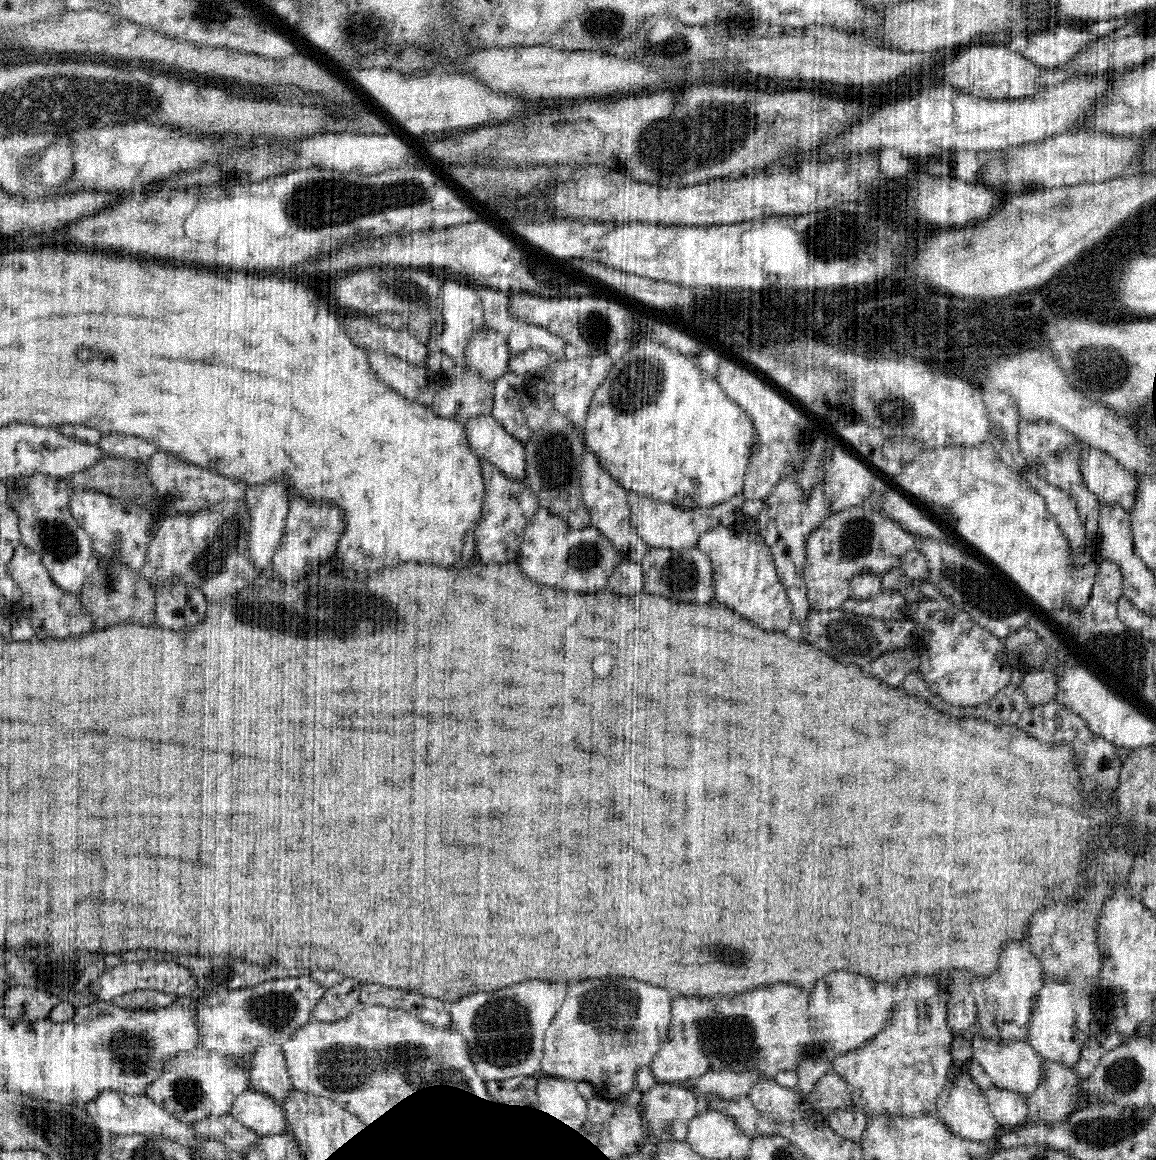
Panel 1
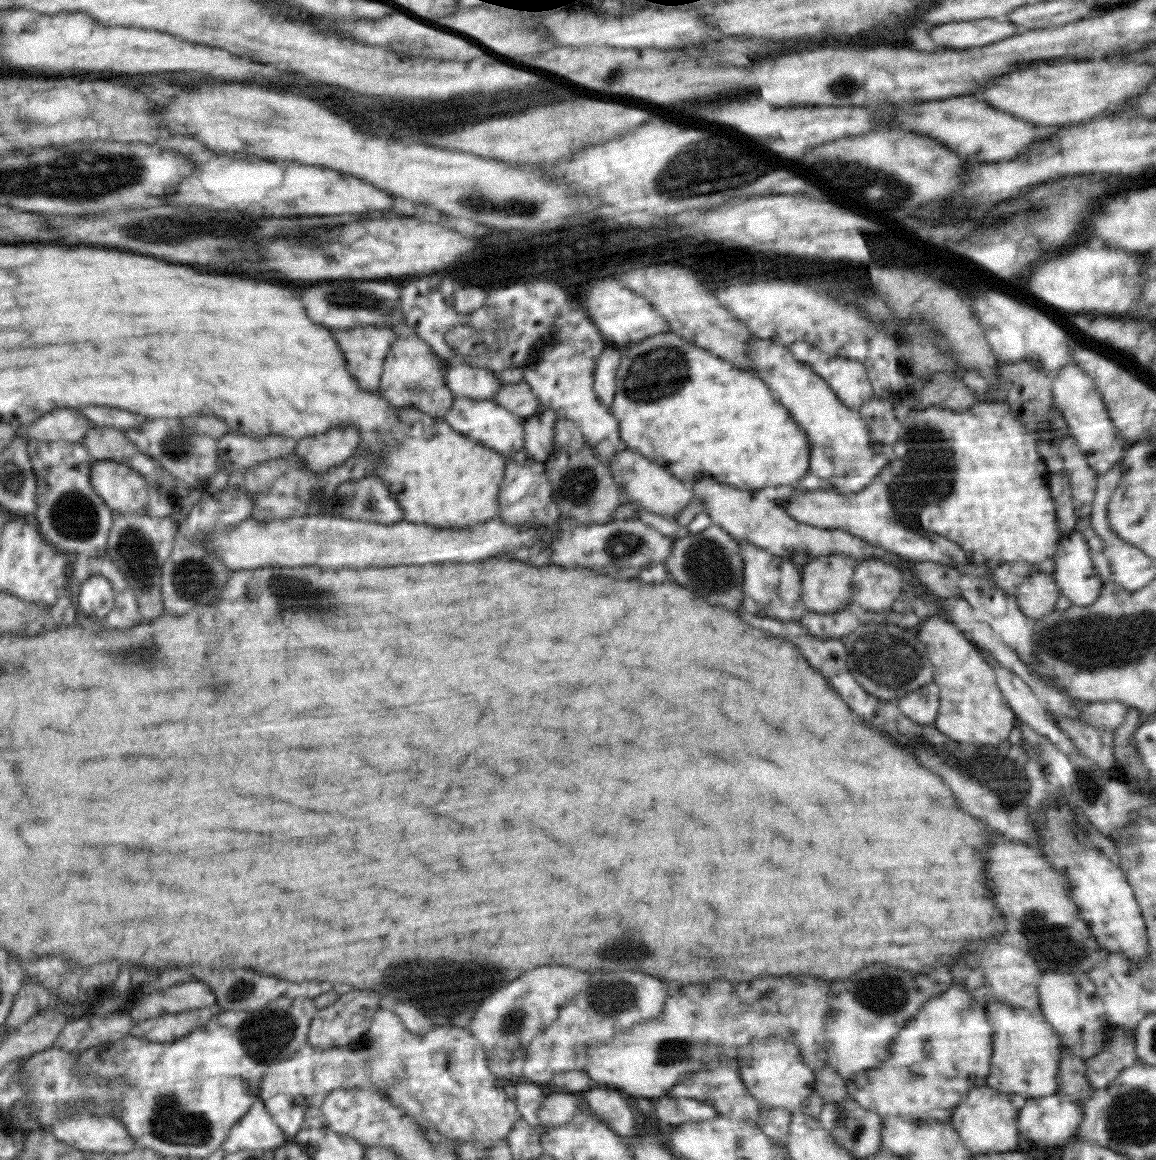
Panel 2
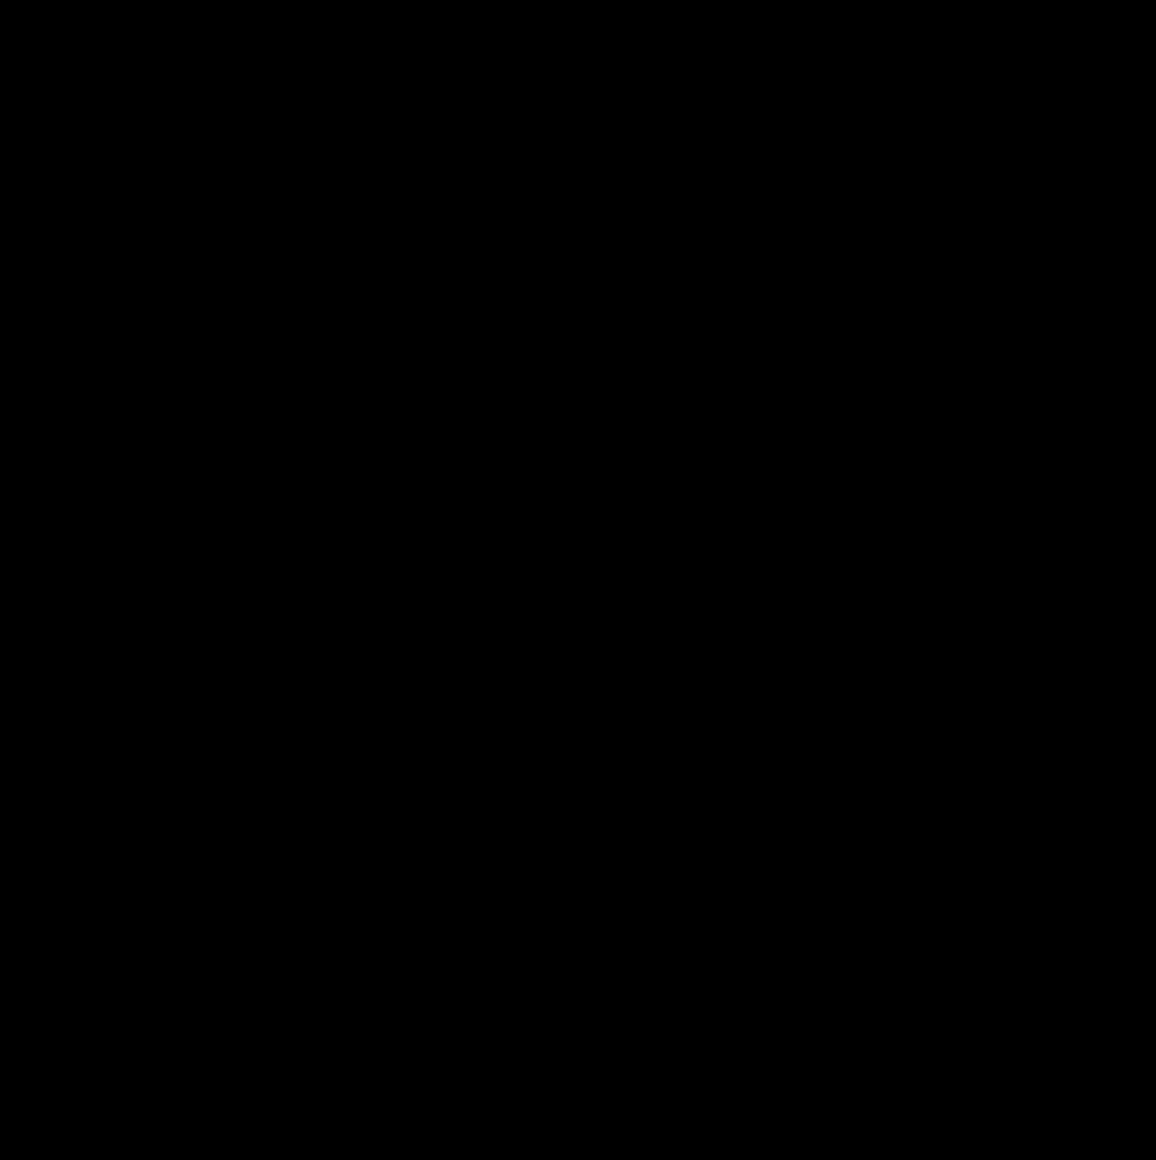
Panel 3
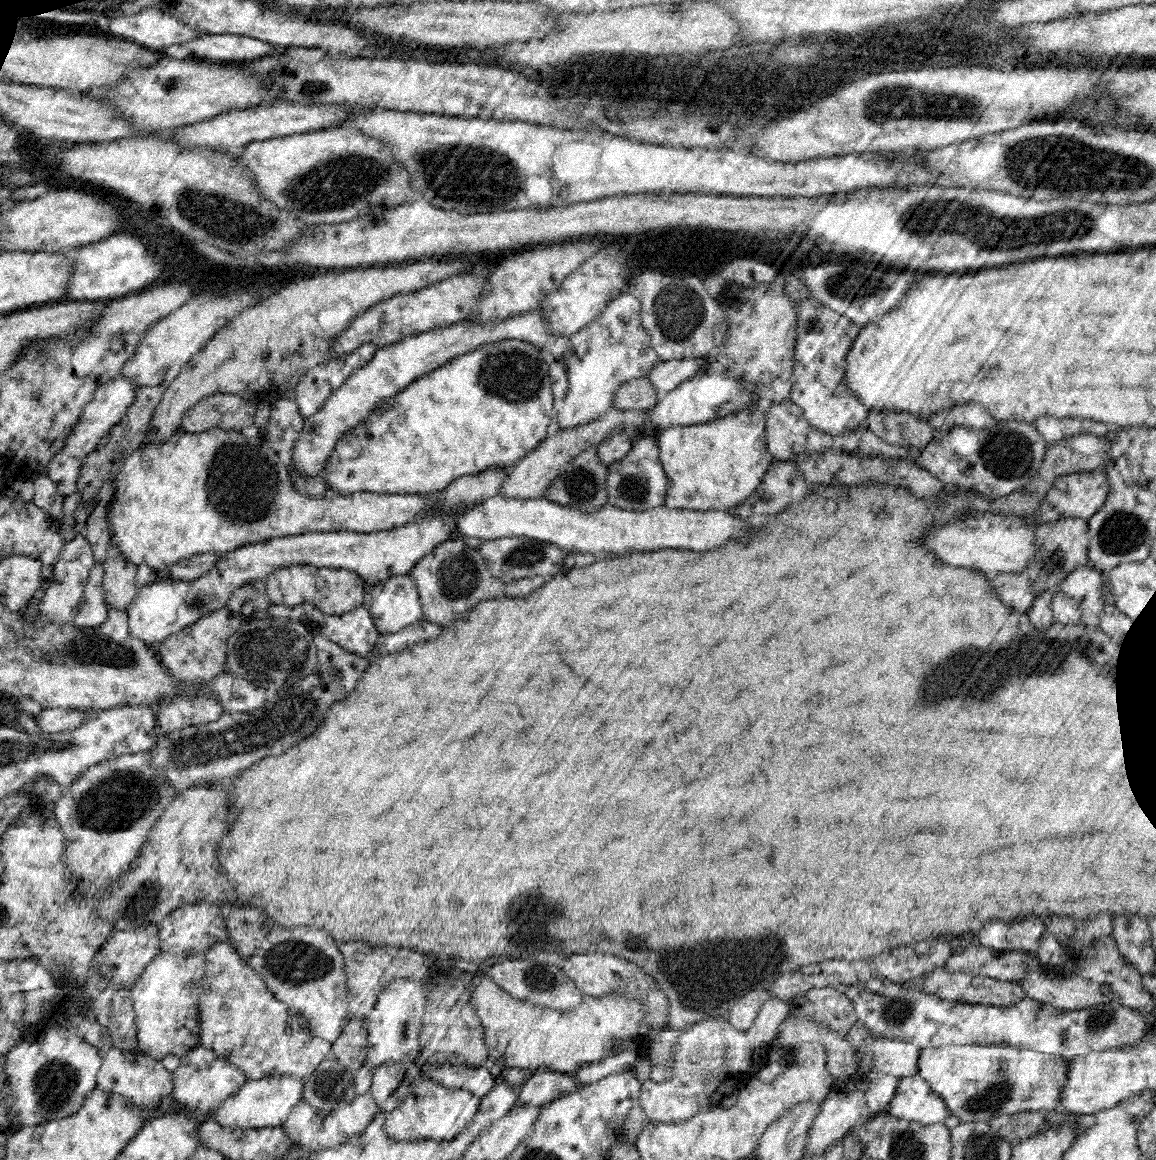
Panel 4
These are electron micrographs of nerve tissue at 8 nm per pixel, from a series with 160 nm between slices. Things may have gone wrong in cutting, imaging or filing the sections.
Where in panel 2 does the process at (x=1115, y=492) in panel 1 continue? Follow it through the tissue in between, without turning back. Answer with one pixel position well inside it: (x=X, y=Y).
(x=1088, y=420)

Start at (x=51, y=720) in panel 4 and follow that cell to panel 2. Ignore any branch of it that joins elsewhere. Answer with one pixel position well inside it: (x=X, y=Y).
(x=1021, y=698)

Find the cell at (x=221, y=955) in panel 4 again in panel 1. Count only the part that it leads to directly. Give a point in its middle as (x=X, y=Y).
(x=903, y=1071)

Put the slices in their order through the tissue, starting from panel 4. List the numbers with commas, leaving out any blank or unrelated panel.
4, 2, 1

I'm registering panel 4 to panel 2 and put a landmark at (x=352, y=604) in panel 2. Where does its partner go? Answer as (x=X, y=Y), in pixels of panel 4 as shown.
(x=822, y=594)

